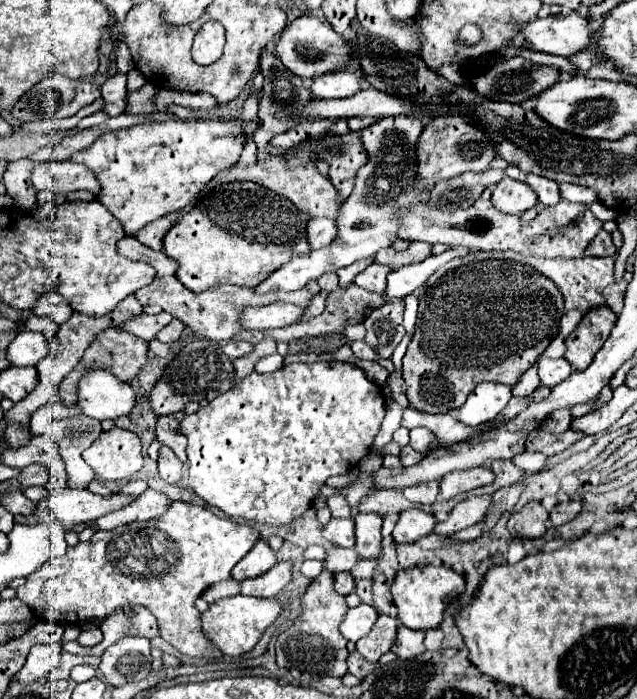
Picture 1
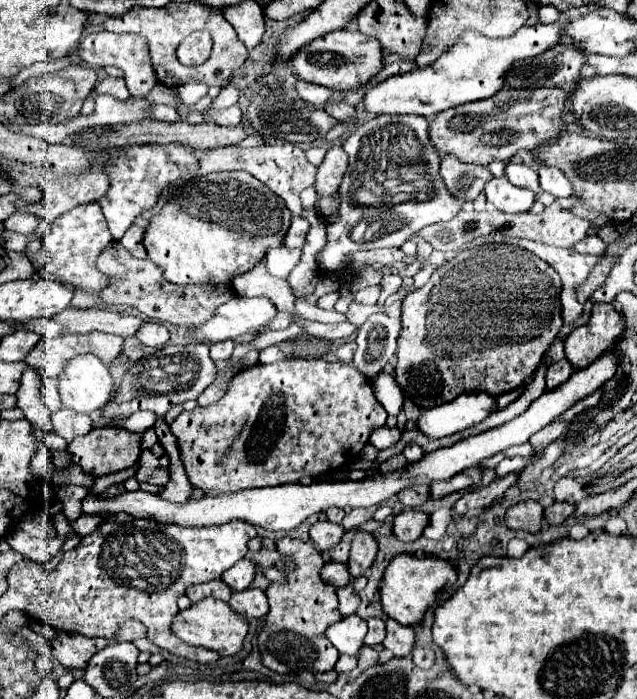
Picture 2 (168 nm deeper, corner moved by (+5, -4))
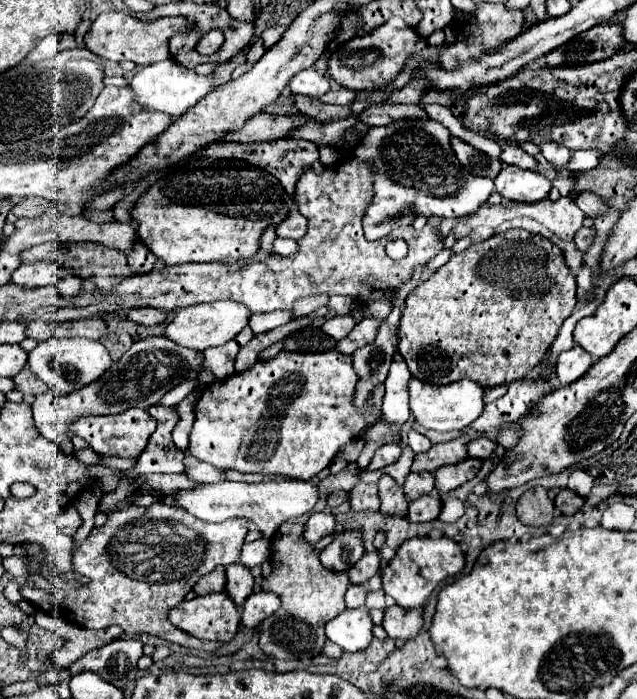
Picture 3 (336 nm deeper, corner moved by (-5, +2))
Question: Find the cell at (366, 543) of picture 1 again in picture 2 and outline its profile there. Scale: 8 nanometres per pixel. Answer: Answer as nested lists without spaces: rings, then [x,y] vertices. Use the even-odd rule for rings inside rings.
[[[355,529],[351,533],[353,533],[353,541],[351,541],[351,555],[349,555],[347,569],[349,569],[351,577],[355,579],[373,565],[373,561],[377,557],[377,541],[371,533],[367,533],[363,529]]]

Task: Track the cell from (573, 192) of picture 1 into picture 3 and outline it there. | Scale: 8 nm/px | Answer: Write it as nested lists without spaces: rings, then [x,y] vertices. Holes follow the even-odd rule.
[[[545,141],[545,143],[541,143],[541,155],[543,155],[549,163],[553,163],[553,165],[557,165],[557,167],[565,165],[565,163],[571,159],[569,149],[563,147],[563,145],[559,145],[559,143],[555,143],[555,141]]]

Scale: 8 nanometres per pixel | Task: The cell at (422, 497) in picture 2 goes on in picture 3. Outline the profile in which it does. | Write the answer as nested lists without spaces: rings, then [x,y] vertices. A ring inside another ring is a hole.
[[[429,471],[409,473],[403,487],[405,487],[405,495],[409,499],[417,499],[417,497],[421,497],[425,493],[431,493],[435,489],[435,479],[433,479],[433,475]]]

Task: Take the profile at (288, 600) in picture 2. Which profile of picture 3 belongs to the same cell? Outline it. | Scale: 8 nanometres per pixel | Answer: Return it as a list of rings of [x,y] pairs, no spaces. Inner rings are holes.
[[[299,521],[283,523],[271,539],[271,565],[273,573],[263,579],[261,589],[277,593],[281,607],[267,617],[259,627],[259,647],[265,655],[275,659],[299,659],[317,655],[327,641],[323,623],[345,611],[343,595],[349,587],[347,573],[329,571],[319,563],[319,553],[303,543],[303,525]],[[315,649],[315,651],[313,651]]]

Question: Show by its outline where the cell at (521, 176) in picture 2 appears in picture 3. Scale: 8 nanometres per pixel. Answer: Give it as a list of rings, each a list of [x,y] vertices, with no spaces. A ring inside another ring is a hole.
[[[507,143],[507,145],[501,145],[501,155],[499,155],[501,161],[505,161],[507,165],[517,165],[517,167],[523,167],[523,169],[537,169],[537,161],[535,157],[531,157],[529,153],[525,153],[521,147],[513,145],[513,143]]]

